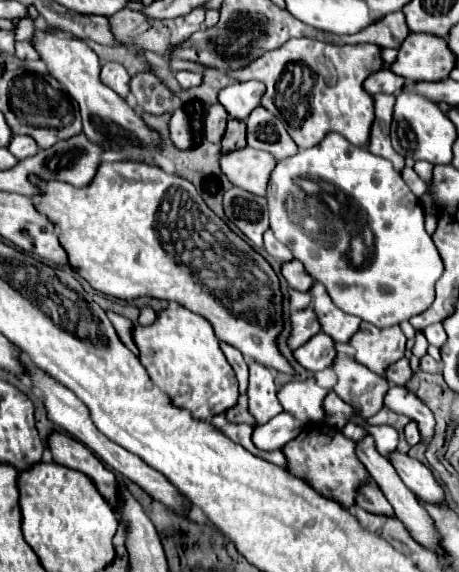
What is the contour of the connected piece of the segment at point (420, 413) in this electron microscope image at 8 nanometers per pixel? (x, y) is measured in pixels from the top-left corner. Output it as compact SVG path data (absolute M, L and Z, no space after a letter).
M392 386L392 390L388 390L384 404L398 414L406 414L410 418L414 418L414 422L418 422L420 434L422 434L422 444L428 446L434 438L434 414L418 400L412 396L410 390L406 390L404 386Z

